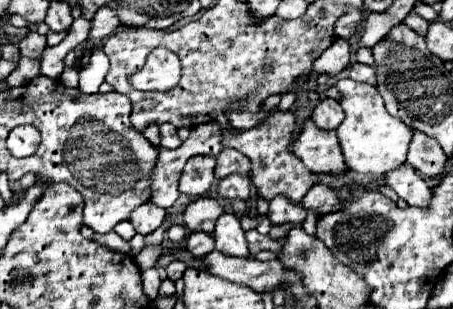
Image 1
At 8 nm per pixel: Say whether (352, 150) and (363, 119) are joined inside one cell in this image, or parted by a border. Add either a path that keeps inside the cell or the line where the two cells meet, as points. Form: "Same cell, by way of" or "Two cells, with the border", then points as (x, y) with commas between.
Same cell, by way of (357, 135)

